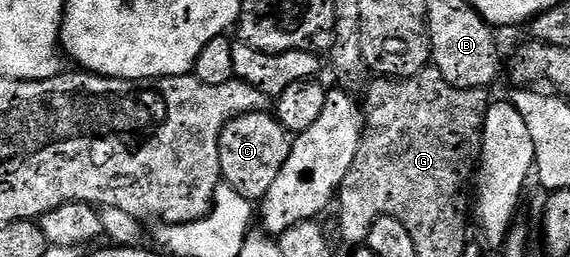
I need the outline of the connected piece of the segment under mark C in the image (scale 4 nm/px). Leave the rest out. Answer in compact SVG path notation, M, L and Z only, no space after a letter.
M264 111L237 116L231 122L227 122L219 138L222 181L239 194L243 194L243 198L251 202L261 201L267 190L271 190L275 178L279 178L279 170L283 170L283 162L287 162L290 143L290 133L285 131L276 115Z

